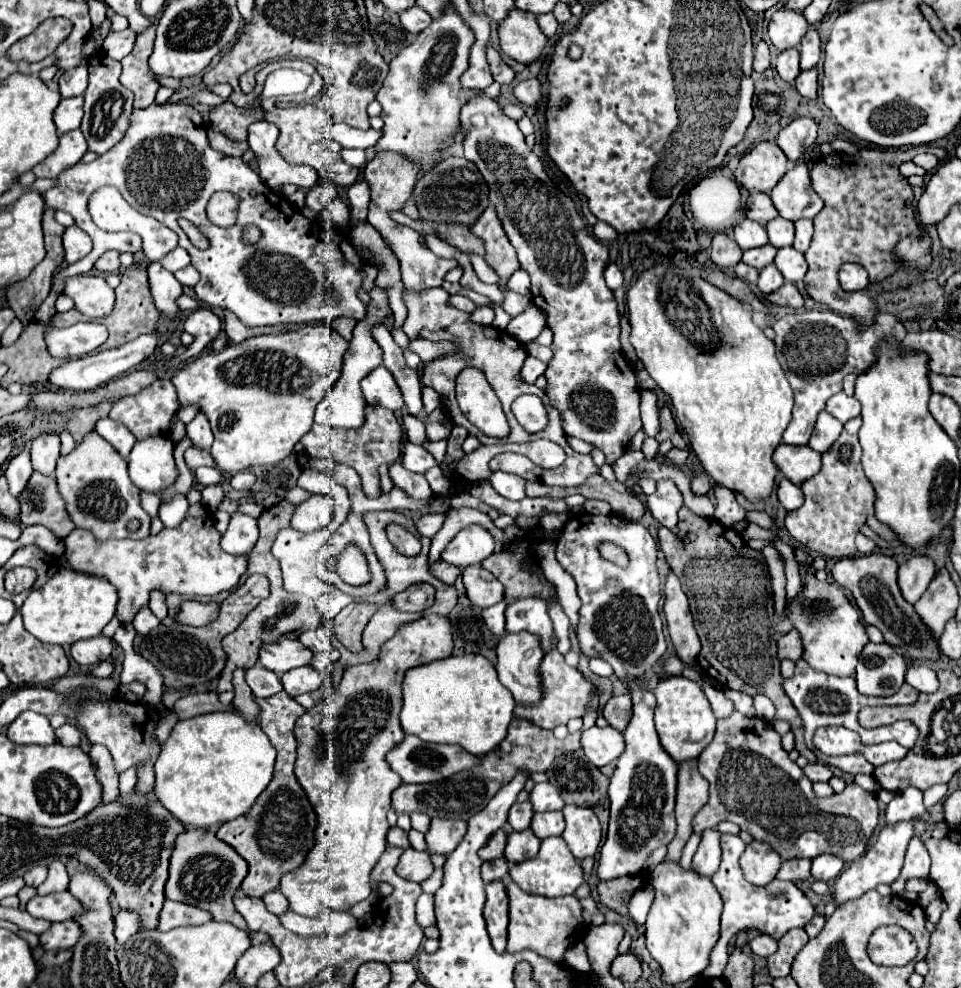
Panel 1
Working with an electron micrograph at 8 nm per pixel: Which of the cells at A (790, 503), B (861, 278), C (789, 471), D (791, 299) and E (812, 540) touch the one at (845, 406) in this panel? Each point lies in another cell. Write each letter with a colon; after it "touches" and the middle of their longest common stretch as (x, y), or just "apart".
A: apart
B: apart
C: apart
D: apart
E: touches (852, 419)

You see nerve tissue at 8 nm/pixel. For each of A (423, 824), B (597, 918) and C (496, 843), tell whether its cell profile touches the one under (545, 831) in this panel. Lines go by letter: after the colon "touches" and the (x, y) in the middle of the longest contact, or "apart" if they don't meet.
A: apart
B: apart
C: apart

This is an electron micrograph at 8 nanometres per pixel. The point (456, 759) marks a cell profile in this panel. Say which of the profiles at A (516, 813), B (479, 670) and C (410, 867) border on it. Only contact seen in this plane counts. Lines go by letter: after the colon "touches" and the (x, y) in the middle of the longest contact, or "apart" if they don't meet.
A: apart
B: touches (443, 743)
C: apart

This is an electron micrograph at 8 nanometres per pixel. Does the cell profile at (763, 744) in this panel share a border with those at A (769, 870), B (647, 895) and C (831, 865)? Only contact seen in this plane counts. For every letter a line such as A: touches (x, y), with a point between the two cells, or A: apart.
A: touches (771, 847)
B: apart
C: touches (833, 855)

